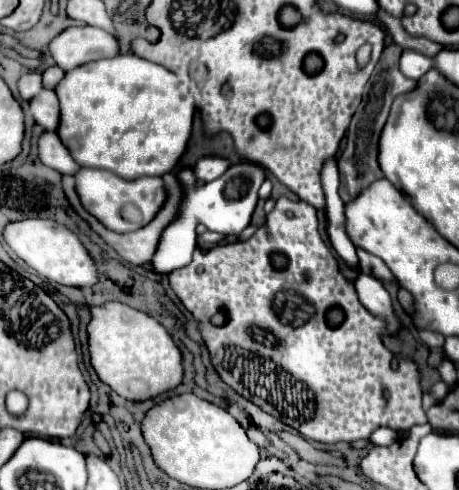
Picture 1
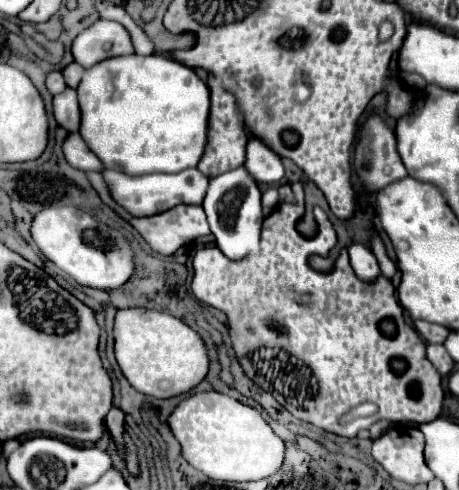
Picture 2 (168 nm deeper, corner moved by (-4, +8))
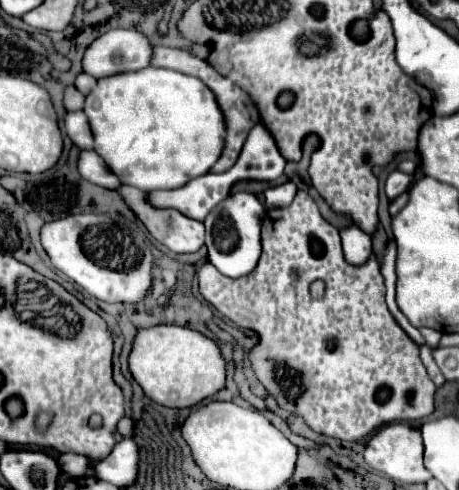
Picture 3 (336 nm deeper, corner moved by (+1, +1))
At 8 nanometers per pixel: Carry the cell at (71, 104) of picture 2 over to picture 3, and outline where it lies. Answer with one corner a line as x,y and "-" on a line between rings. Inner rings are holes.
69,111
65,117
65,131
79,149
93,149
93,133
83,111

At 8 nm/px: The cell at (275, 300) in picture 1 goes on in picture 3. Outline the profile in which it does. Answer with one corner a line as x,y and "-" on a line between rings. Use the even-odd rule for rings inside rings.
299,191
289,207
267,211
263,221
263,253
251,275
231,279
221,275
211,263
203,263
197,277
201,295
217,311
229,317
235,325
259,333
259,343
249,353
257,379
283,409
301,415
313,431
343,441
361,441
387,423
417,423
433,413
433,395
437,387
421,363
419,345
409,339
387,309
377,257
371,255
363,265
347,263
339,231
319,215
317,205
307,191
-
313,239
319,241
321,251
315,251
-
327,239
331,239
331,253
327,249
-
281,267
293,267
293,271
281,273
-
297,267
305,267
305,273
299,273
295,281
293,273
-
333,267
337,267
337,271
-
343,269
347,275
343,275
-
315,279
327,283
327,293
321,299
311,299
309,293
309,285

